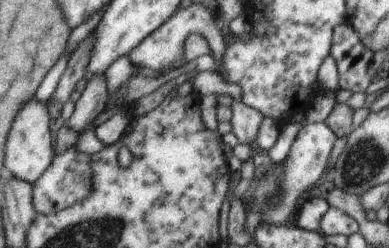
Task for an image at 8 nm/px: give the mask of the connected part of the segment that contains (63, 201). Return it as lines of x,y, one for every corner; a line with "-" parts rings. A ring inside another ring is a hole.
77,143
56,155
56,161
51,169
35,183
35,206
42,215
52,215
63,212
76,205
79,201
88,199
94,193
93,155
77,150

